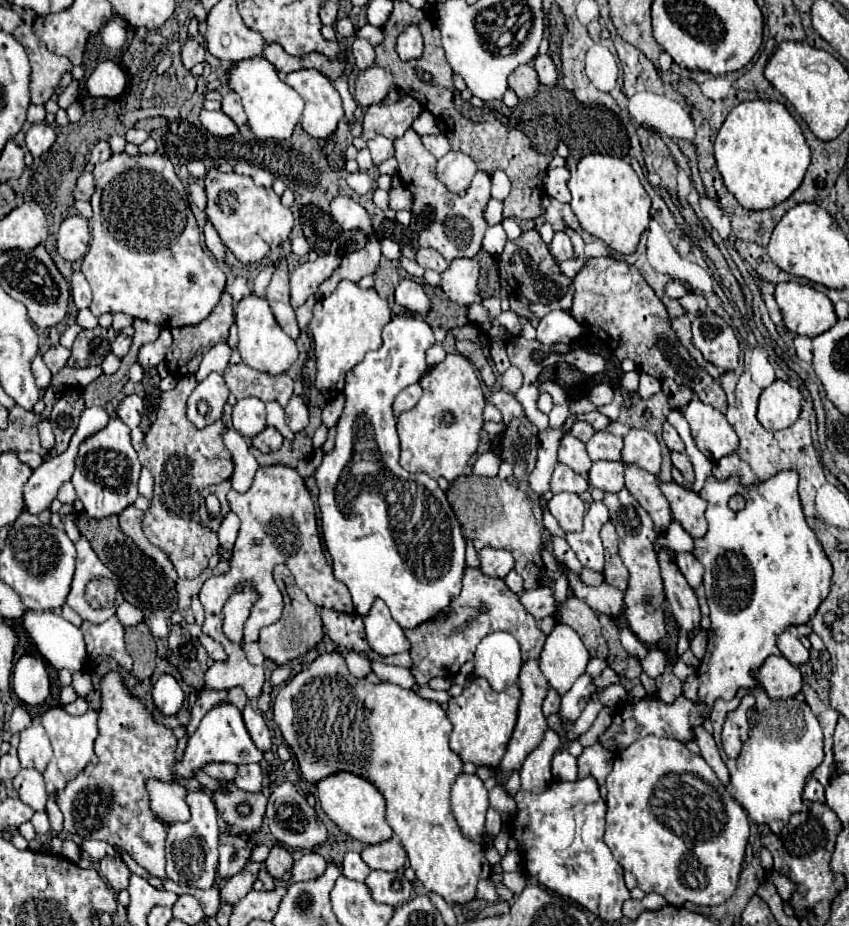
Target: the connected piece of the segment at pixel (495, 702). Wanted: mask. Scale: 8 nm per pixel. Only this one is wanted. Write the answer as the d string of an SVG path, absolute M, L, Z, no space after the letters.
M473 677L471 683L463 689L459 697L453 697L447 707L447 715L453 723L451 733L451 749L463 759L471 761L477 767L497 767L505 755L507 743L511 739L511 733L517 723L517 703L519 703L521 691L517 685L507 687L505 691L493 691L487 679Z

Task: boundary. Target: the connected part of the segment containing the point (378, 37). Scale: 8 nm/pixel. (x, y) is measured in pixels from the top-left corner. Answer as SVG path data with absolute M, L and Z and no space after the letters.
M365 25L365 27L361 27L357 33L355 33L357 37L363 37L363 39L367 39L373 47L377 47L377 45L381 45L383 43L383 31L379 29L379 27L373 27L373 25Z

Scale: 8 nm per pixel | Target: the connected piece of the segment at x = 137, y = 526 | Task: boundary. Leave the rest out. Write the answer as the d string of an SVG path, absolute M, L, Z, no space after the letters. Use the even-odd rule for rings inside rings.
M185 375L179 379L175 389L161 393L157 419L151 425L151 429L147 431L143 449L139 451L141 465L147 467L155 477L153 503L145 511L145 519L143 519L143 511L139 511L137 507L127 507L127 511L123 511L119 515L121 531L125 535L129 535L147 557L151 557L159 567L163 567L163 571L167 571L167 577L171 577L175 581L177 597L179 597L179 613L187 623L195 621L195 617L191 613L191 597L199 591L199 587L205 583L207 577L215 575L215 571L227 573L227 567L229 567L229 563L223 559L223 561L219 561L217 569L205 569L209 563L209 557L213 553L217 553L217 549L219 549L219 541L217 541L217 535L213 531L219 529L219 525L221 525L219 519L223 519L231 511L231 507L227 503L227 493L231 489L231 481L227 481L227 479L231 479L231 475L233 475L231 453L227 451L227 447L223 443L225 423L215 421L213 425L199 431L199 429L191 427L191 423L185 417L185 403L187 403L187 397L191 395L191 391L195 389L195 385L197 385L195 377ZM209 485L215 485L215 487L211 487L211 491L219 497L221 507L223 507L223 511L219 513L217 519L211 519L207 515L205 487L209 487ZM199 491L202 492L200 494L199 515L197 515L197 509L193 509L193 497L199 497ZM199 517L201 517L201 525L207 529L203 529L199 525ZM141 523L145 523L143 529L141 529ZM179 577L197 577L197 579L187 581L187 579L179 579Z

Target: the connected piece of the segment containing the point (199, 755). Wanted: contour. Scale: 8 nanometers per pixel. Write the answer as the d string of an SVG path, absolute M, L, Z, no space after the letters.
M215 705L201 721L201 725L197 727L197 731L189 737L187 749L183 751L183 757L179 761L175 761L173 765L173 775L175 779L191 779L197 775L199 769L203 769L207 763L235 763L235 765L245 765L245 763L261 763L263 759L263 751L259 751L255 747L255 743L251 741L241 711L237 707L231 705Z

